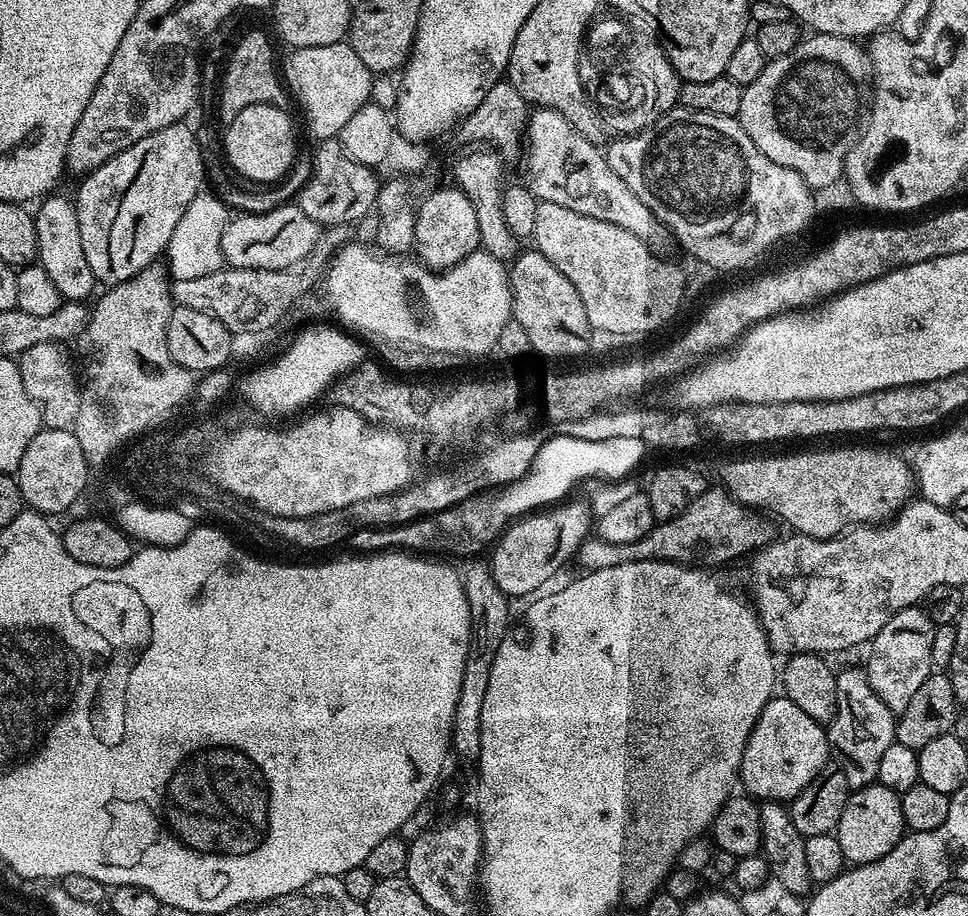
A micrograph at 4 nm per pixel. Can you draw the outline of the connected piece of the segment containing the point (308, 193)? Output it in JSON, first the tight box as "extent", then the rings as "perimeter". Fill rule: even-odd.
{"extent":[298,139,381,226],"perimeter":[[[339,139],[322,140],[315,146],[316,153],[310,159],[308,180],[298,193],[298,207],[302,214],[306,214],[306,218],[321,226],[355,225],[355,220],[362,219],[367,212],[369,215],[376,207],[376,196],[381,187],[381,181],[376,180],[377,173],[365,164],[354,162]]]}

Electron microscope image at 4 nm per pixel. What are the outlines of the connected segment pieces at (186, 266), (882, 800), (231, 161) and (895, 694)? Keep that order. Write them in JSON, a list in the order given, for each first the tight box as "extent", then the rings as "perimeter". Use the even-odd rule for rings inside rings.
[{"extent":[166,190,230,280],"perimeter":[[[201,190],[196,195],[194,202],[186,206],[178,226],[174,226],[174,234],[170,234],[166,267],[172,280],[201,278],[225,267],[221,244],[229,219],[230,209],[211,191]]]},{"extent":[834,782,906,865],"perimeter":[[[878,782],[855,789],[849,795],[846,810],[842,810],[842,818],[834,833],[849,865],[869,864],[890,854],[890,850],[898,846],[900,839],[906,834],[900,797],[901,793],[890,790]]]},{"extent":[222,104,297,184],"perimeter":[[[269,104],[246,106],[246,110],[242,110],[242,114],[238,114],[234,122],[223,129],[222,152],[231,168],[260,184],[271,184],[287,174],[297,159],[296,132],[292,129],[292,120],[288,114],[285,109]]]},{"extent":[866,606,937,714],"perimeter":[[[913,606],[895,612],[890,622],[886,622],[886,626],[882,626],[882,630],[878,630],[876,637],[870,641],[866,663],[868,681],[874,694],[878,694],[878,698],[882,698],[882,702],[886,702],[894,714],[910,706],[910,698],[914,698],[918,686],[922,686],[922,682],[932,675],[934,669],[930,658],[930,642],[936,630],[937,625],[932,623],[927,611],[923,607]]]}]

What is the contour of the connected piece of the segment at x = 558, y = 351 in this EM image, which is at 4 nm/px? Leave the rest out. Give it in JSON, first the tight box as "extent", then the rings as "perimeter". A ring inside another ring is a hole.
{"extent":[507,250,594,356],"perimeter":[[[535,250],[523,252],[507,269],[508,285],[512,291],[513,317],[530,337],[532,352],[540,356],[582,355],[588,348],[588,339],[594,336],[594,329],[588,325],[586,306],[582,306],[578,290],[574,290],[570,278],[566,278],[550,258]]]}

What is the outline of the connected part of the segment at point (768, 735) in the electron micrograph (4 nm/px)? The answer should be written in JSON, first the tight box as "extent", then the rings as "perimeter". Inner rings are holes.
{"extent":[738,694,830,802],"perimeter":[[[776,694],[766,702],[762,714],[758,714],[758,722],[754,722],[748,734],[738,780],[742,788],[744,784],[743,791],[757,801],[791,802],[798,794],[802,794],[802,790],[806,790],[806,786],[810,786],[810,782],[814,782],[814,778],[818,778],[818,774],[829,763],[829,760],[830,749],[825,725],[810,718],[810,714],[805,714],[800,707],[794,706],[794,702],[790,702],[788,696]]]}

